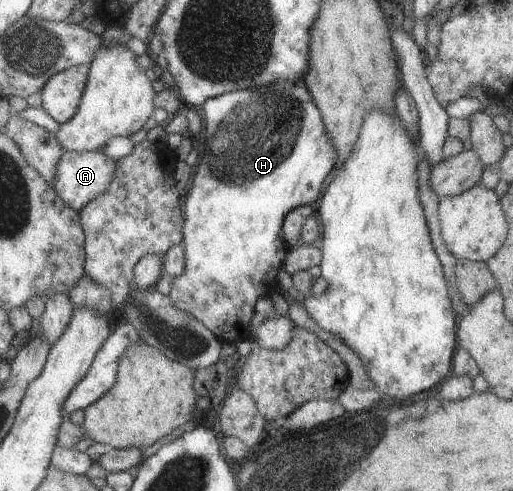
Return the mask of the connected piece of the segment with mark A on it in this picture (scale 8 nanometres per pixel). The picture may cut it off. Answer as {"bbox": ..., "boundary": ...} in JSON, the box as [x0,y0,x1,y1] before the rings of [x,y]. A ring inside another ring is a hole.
{"bbox":[51,150,117,212],"boundary":[[[63,150],[63,155],[57,161],[55,179],[53,179],[51,185],[55,193],[71,209],[79,212],[85,207],[85,203],[93,201],[95,197],[99,197],[101,193],[105,193],[109,189],[109,183],[113,181],[113,175],[115,175],[115,169],[117,169],[117,161],[111,159],[111,157],[105,157],[101,152],[85,151],[85,153],[77,153],[77,151]]]}

